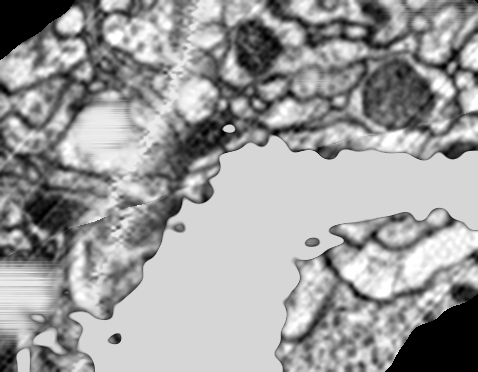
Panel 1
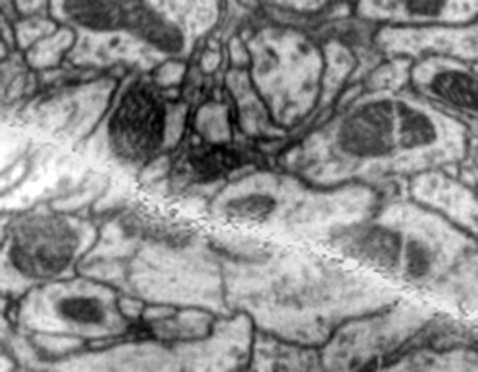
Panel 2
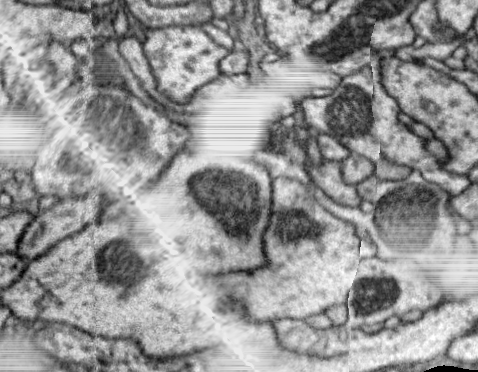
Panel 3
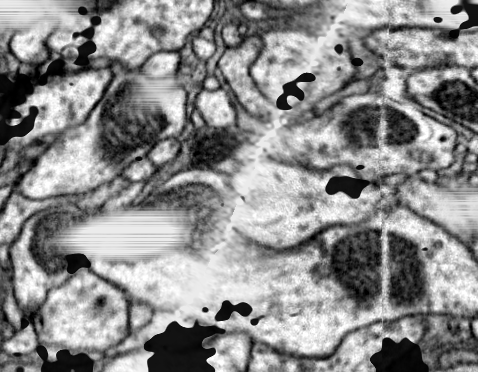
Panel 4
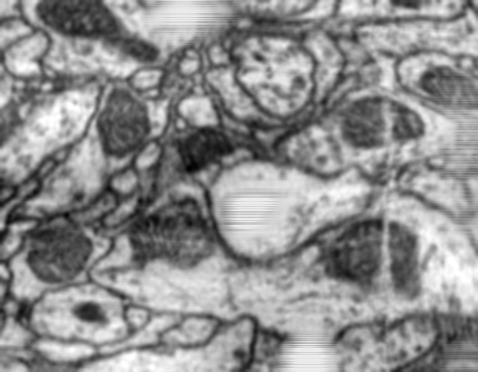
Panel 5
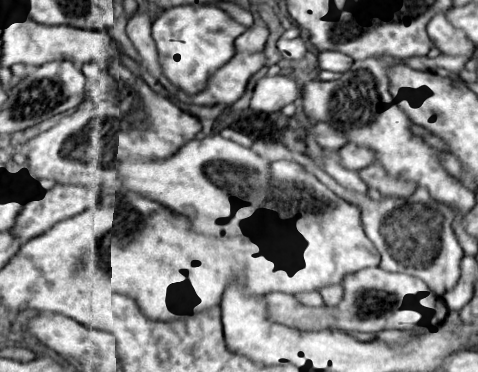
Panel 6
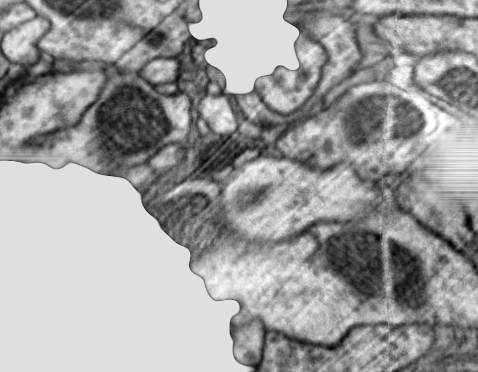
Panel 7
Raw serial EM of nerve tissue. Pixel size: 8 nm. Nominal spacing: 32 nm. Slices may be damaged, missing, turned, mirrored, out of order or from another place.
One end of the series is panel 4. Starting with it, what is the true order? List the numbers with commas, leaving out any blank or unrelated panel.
4, 7, 5, 2, 6, 3, 1

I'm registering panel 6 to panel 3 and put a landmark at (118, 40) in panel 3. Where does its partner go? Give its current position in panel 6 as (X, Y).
(126, 21)

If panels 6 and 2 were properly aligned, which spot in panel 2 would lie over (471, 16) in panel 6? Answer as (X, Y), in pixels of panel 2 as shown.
(30, 26)

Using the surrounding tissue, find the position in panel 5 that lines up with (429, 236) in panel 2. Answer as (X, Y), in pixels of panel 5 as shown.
(407, 219)

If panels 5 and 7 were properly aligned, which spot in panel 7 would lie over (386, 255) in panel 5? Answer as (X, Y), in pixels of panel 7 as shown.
(387, 269)

